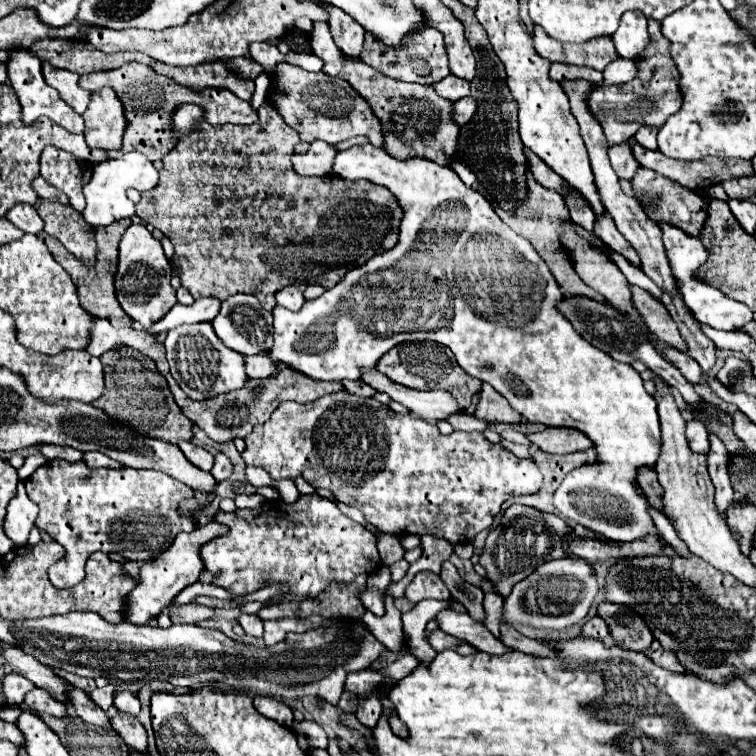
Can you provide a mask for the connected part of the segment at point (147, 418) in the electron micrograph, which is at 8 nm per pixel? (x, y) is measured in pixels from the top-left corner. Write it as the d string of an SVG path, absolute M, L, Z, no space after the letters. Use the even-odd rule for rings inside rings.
M118 349L112 353L104 353L100 361L104 365L106 391L100 399L94 401L96 407L104 409L112 419L154 439L162 439L168 443L192 439L194 423L184 417L184 413L180 413L180 407L176 405L166 379L160 375L160 371L156 371L156 365L152 365L148 357L136 353L134 349Z

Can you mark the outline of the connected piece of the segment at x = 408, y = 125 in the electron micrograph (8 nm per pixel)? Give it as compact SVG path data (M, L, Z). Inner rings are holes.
M314 21L314 27L310 31L310 41L314 53L324 59L322 71L330 77L340 77L348 81L358 95L366 99L372 113L380 119L382 131L384 131L384 149L396 157L396 159L412 159L412 157L424 157L438 165L450 165L452 161L458 161L458 135L460 125L452 119L454 105L452 101L440 97L434 87L428 85L416 85L416 83L404 83L390 79L370 65L362 61L350 61L344 59L340 49L336 49L328 23Z

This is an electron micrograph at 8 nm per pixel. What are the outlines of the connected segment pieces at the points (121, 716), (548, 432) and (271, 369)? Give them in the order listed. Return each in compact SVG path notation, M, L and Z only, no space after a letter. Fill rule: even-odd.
M110 711L110 725L112 729L126 741L126 745L132 751L146 753L146 731L138 717L122 713L122 711Z
M548 427L540 433L530 433L526 435L532 445L540 447L546 453L574 453L574 451L586 451L592 447L592 443L576 429L556 429L556 427Z
M264 355L258 357L244 357L246 361L246 373L250 379L272 379L276 377L276 365Z

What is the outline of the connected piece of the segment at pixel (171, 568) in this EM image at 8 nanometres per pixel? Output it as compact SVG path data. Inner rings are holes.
M210 521L208 525L198 527L192 533L180 533L164 553L160 553L154 561L142 565L140 567L140 585L132 591L132 597L128 597L128 601L132 601L132 605L128 605L126 621L132 621L136 625L148 625L158 613L168 609L172 599L184 587L196 583L200 579L200 575L204 573L204 561L200 557L200 545L206 545L224 533L228 533L226 525Z

